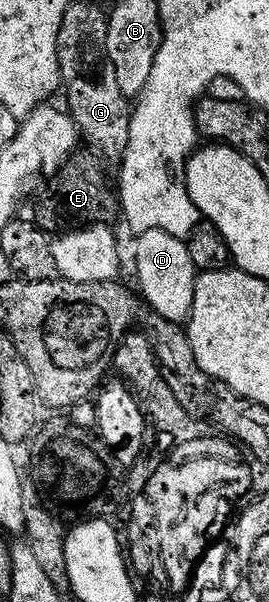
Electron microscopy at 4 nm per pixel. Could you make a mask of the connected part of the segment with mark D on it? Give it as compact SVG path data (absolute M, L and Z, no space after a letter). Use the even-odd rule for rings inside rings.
M157 228L139 233L135 240L136 276L140 279L138 292L144 303L162 318L187 321L194 298L194 282L198 275L198 269L190 262L187 243L181 237L166 234L166 230Z

